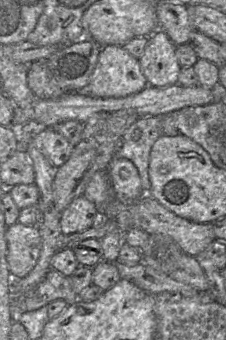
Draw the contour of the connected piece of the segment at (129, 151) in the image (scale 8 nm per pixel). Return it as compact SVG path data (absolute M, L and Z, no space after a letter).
M162 116L139 117L122 135L116 157L130 160L138 170L144 192L149 192L149 155L154 142L162 135Z

